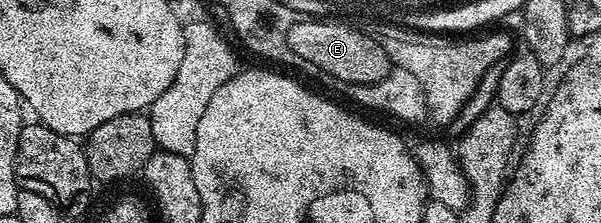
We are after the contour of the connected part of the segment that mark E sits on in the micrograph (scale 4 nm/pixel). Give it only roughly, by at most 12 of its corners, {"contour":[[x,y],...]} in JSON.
{"contour":[[299,19],[291,48],[333,79],[375,84],[382,40],[338,19]]}

